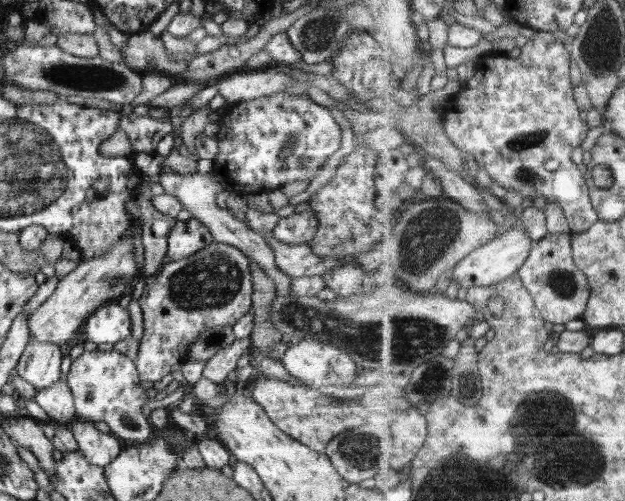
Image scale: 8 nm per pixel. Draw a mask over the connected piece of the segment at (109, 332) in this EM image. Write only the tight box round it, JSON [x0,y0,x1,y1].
[85,304,132,348]

